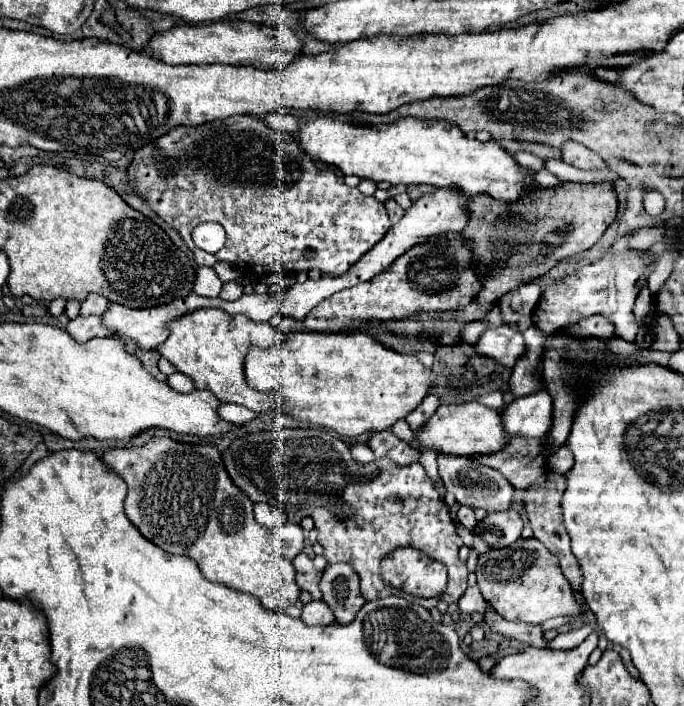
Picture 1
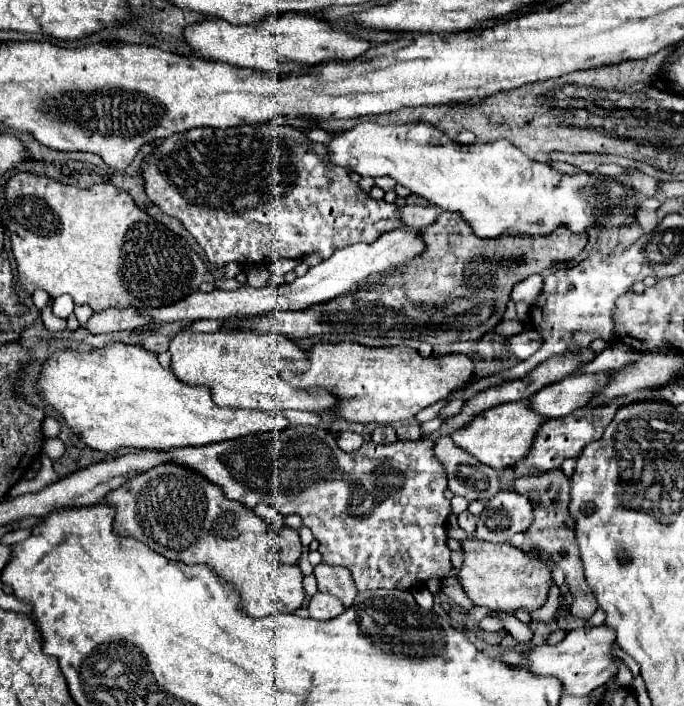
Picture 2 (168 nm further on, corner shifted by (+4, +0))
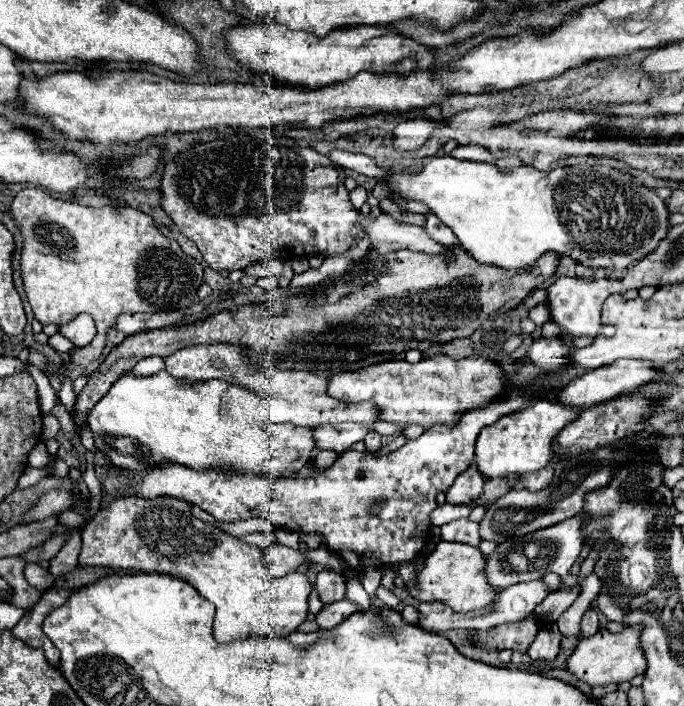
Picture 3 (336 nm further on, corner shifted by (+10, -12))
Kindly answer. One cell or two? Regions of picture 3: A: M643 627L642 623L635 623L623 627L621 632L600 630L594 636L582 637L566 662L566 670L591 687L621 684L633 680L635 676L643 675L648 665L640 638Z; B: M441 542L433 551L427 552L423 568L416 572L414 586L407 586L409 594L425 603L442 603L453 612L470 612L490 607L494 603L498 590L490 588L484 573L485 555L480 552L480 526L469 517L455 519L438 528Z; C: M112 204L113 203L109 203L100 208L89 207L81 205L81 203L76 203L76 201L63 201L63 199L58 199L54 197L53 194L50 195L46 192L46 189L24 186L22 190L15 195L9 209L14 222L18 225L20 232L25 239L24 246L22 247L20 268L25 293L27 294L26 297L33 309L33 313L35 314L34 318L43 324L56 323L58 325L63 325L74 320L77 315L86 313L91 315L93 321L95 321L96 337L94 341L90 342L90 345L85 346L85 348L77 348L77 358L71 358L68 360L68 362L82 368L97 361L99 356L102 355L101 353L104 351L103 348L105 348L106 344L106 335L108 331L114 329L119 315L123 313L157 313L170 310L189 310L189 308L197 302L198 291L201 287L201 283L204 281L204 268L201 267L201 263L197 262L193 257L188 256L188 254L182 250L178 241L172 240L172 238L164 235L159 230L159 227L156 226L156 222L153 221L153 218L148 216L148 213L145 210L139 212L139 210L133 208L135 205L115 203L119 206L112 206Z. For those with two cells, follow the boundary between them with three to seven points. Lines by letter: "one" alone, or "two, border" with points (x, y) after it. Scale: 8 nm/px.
A: one
B: two, border (442, 540), (462, 542), (477, 547)
C: one

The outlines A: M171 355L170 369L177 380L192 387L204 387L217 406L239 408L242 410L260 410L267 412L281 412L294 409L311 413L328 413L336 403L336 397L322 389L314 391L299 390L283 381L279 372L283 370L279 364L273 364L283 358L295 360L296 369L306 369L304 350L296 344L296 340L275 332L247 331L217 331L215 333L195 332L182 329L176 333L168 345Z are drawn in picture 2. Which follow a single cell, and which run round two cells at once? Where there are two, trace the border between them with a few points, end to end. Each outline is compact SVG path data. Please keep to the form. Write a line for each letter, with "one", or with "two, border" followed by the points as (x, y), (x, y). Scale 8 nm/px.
A: one

